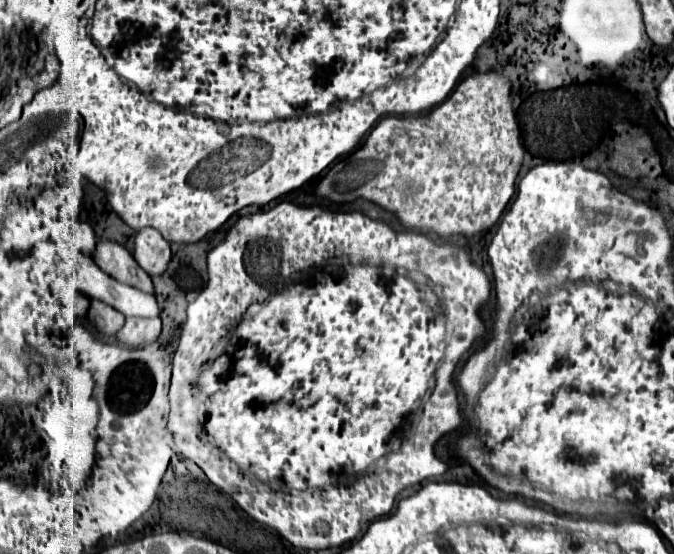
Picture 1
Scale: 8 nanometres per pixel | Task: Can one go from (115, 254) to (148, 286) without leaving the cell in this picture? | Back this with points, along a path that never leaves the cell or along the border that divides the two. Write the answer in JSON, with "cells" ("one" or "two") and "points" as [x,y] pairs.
{"cells":"one","points":[[131,280]]}

